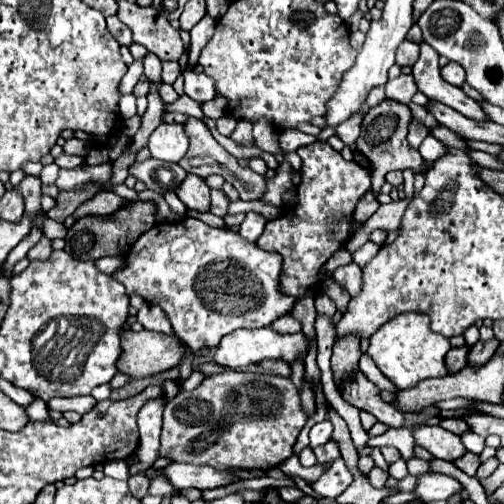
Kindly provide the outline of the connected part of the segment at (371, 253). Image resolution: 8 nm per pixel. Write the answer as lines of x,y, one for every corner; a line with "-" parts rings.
367,241
361,249
357,249
357,251
353,253
353,261
355,261
359,267
363,267
363,265
367,265
367,263
377,255
377,251
379,251
379,249
381,249
379,245
375,245
375,243

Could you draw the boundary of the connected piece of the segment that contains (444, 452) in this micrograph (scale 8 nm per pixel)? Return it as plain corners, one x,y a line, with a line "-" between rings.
425,425
415,429
415,443
425,447
437,459
451,461
451,463
467,453
465,445
461,443
461,437
451,431
445,431
439,425

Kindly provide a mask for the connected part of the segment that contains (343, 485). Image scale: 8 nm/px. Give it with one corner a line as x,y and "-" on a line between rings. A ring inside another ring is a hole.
339,457
331,463
331,467
315,481
311,483
313,491
317,491
321,497
339,497
353,481
353,473
345,467
345,461

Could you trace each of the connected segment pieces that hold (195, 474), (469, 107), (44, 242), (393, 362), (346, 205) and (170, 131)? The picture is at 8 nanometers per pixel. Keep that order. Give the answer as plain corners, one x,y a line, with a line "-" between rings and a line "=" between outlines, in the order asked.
171,463
169,467
165,467
161,471
149,469
145,473
147,473
147,477
163,473
175,489
195,487
195,489
203,491
203,489
225,487
225,485
231,485
231,483
239,481
239,479
231,477
229,471
217,471
213,467
197,467
197,465
189,465
189,463
=
421,43
421,55
419,55
417,63
413,65
413,79
415,79
417,89
423,95
427,95
429,99
445,103
445,105
453,107
455,111
459,111
461,115
477,121
477,123
489,121
487,113
481,109
481,105
477,101
473,101
461,89
457,89
457,87
453,87
441,79
439,55
427,43
=
43,235
43,239
39,239
39,243
35,243
35,245
29,249
27,257
29,257
29,261
41,261
41,259
47,259
47,257
51,255
51,251
53,251
51,241
=
401,313
387,321
379,331
371,337
369,343
369,355
379,367
379,371
397,385
397,389
409,389
415,387
423,379
431,377
445,377
445,355
451,349
449,339
431,331
429,317
421,313
=
323,141
299,147
297,153
303,159
297,203
291,205
283,217
265,225
257,245
265,251
277,251
283,257
281,291
303,297
307,291
315,291
319,267
349,239
355,205
361,195
371,189
371,171
355,161
345,161
341,153
=
161,123
149,137
151,155
159,161
177,163
185,157
189,149
189,137
185,133
185,125
179,123

